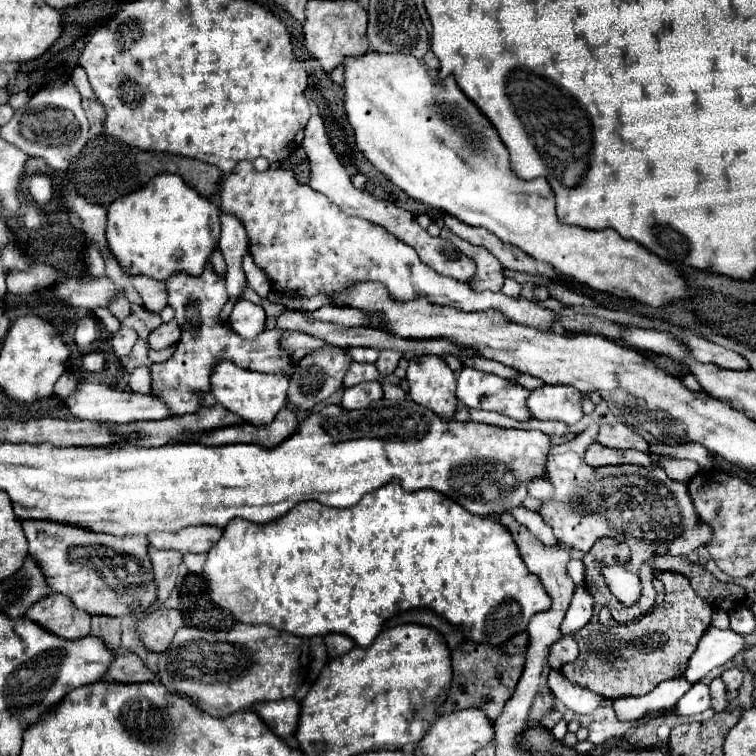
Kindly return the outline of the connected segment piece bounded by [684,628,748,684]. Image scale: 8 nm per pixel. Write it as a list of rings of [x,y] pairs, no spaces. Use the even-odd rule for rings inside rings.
[[[709,628],[702,636],[696,654],[690,658],[684,676],[692,684],[700,682],[712,668],[724,666],[738,652],[746,652],[746,650],[748,644],[744,642],[742,634],[736,634],[730,628],[726,630]]]

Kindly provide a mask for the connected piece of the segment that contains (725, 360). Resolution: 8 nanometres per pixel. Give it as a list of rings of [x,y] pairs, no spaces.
[[[680,334],[676,338],[682,340],[684,344],[688,344],[692,354],[700,362],[712,362],[716,366],[730,368],[730,370],[750,370],[748,360],[742,354],[734,352],[734,350],[722,348],[722,346],[718,346],[714,342],[708,342],[704,338],[700,338],[700,336],[694,336],[694,334]]]

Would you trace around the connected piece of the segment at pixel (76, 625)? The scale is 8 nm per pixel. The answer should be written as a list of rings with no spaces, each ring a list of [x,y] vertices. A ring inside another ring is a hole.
[[[48,594],[46,598],[30,606],[24,616],[66,640],[76,640],[90,632],[90,614],[78,610],[66,598],[66,594]]]

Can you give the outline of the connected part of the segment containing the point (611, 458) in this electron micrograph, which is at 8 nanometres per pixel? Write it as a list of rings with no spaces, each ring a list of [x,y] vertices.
[[[594,442],[584,456],[586,464],[590,466],[608,466],[608,464],[638,464],[638,466],[656,466],[660,468],[660,464],[654,464],[654,460],[650,458],[650,454],[646,452],[638,452],[638,450],[616,450],[616,448],[608,448],[602,446],[598,442]]]

